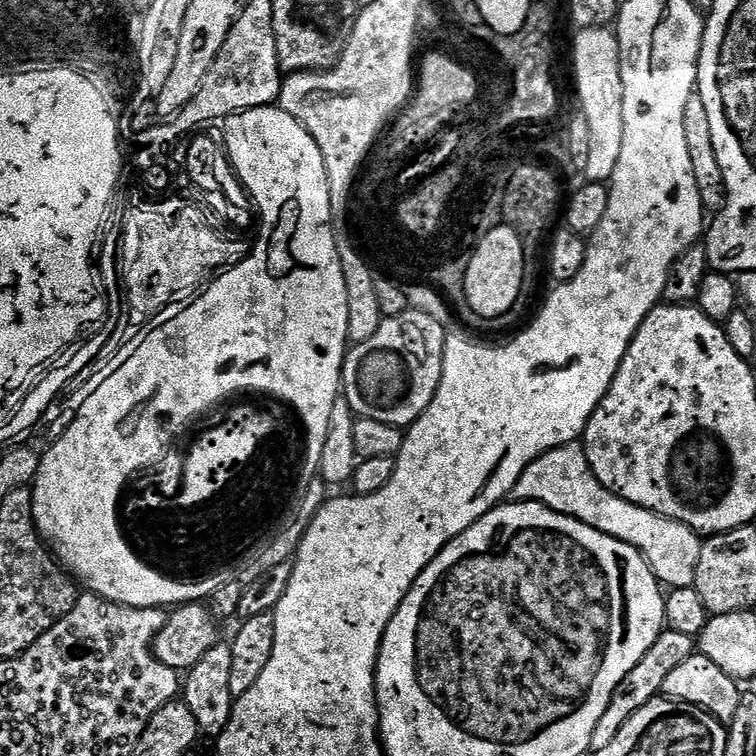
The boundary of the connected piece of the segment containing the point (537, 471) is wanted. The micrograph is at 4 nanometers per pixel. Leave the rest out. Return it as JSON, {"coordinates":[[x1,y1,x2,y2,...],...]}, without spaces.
{"coordinates":[[583,443,564,444,544,452,518,478,510,493,513,501,538,502,558,514,566,514,586,526,594,526,610,538,618,538,637,548,648,559,652,573,669,589,691,588,696,582,701,537,682,522,659,516,642,506,626,502,617,492,602,486,584,453]]}

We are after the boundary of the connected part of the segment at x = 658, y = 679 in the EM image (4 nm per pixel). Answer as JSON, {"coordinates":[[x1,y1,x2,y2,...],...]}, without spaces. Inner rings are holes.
{"coordinates":[[667,630,661,632,660,637,654,642,654,646,650,646,650,650,646,650,642,662,638,662,638,666,634,666,634,670,630,670,630,674,626,674,626,678,622,678,618,690,614,690,614,694,610,698,610,706,606,706,606,714,602,714,592,735,591,751,599,754,602,750,606,750,606,746,610,746,610,742,614,742,614,738,618,738,618,730,622,730,622,726,626,726,629,718,638,710,642,710,642,706,646,706,646,702,660,696,662,682,666,682,666,678,693,654,693,637]]}

